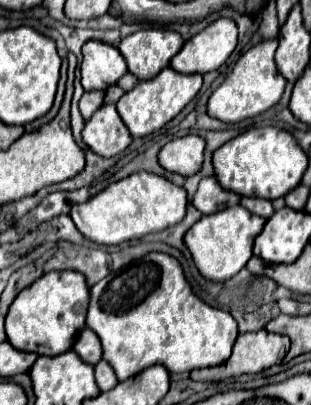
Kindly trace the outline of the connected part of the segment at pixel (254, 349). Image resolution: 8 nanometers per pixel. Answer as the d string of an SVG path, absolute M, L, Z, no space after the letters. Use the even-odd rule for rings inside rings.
M266 330L246 332L236 338L232 356L218 366L198 368L190 372L192 380L222 382L240 374L256 374L272 364L280 364L290 348L290 340L284 334L270 334Z

